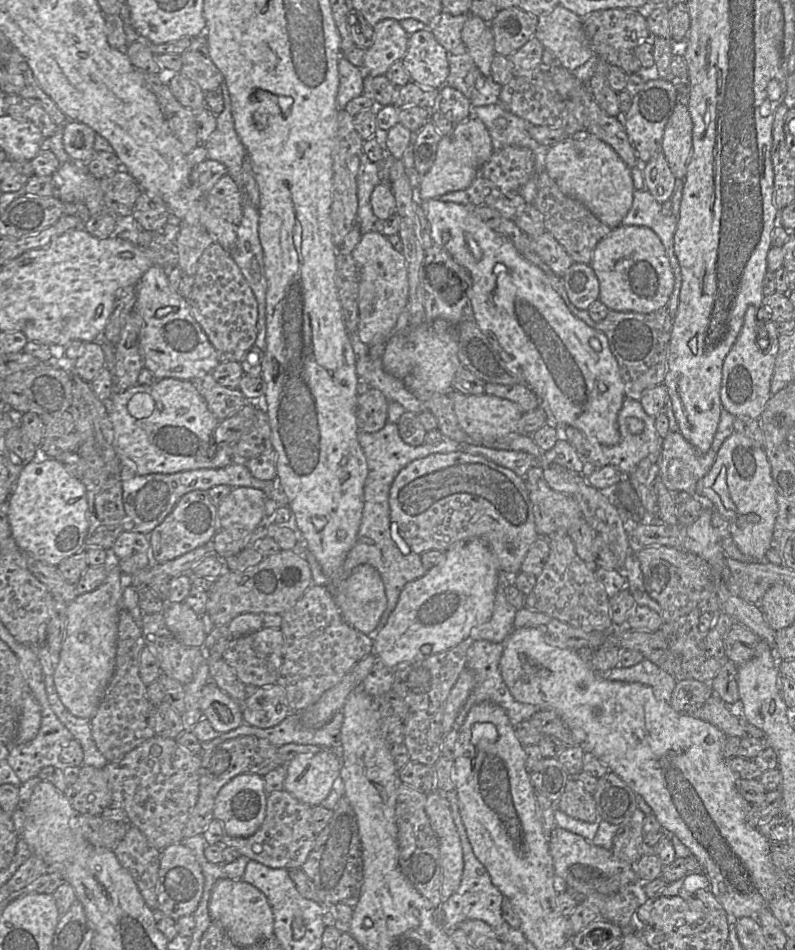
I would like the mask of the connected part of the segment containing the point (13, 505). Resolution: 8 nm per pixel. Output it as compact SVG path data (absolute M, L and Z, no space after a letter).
M57 459L30 462L21 471L7 500L7 515L11 535L17 546L35 559L48 565L58 564L85 548L88 531L88 501L85 485L72 476Z

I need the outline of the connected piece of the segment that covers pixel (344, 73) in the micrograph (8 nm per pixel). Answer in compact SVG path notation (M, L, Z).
M341 56L338 61L339 88L336 102L338 109L344 109L345 105L353 98L364 93L363 80L365 71Z

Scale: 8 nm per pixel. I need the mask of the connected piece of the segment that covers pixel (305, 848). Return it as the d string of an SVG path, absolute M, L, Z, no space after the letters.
M285 790L272 792L266 797L265 816L260 828L249 837L231 837L225 834L221 844L270 868L301 868L316 839L310 825L311 811L311 806L300 802Z

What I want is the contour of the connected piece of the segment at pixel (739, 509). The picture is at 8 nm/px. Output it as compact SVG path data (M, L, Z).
M733 432L724 441L711 469L696 485L696 496L712 502L714 509L728 522L737 548L756 562L767 561L766 553L772 547L778 513L776 495L764 449L738 432Z

